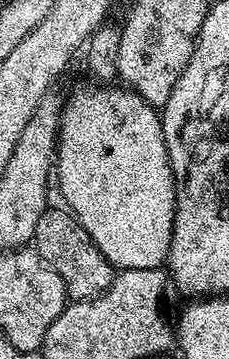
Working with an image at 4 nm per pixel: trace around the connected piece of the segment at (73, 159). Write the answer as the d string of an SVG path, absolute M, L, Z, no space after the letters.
M92 84L79 86L72 94L66 95L63 113L59 123L59 139L53 163L54 173L59 174L59 190L63 193L66 209L74 214L77 221L93 236L93 244L105 256L105 260L119 270L129 268L160 268L166 263L171 252L171 237L173 236L173 220L175 219L175 177L171 171L169 152L165 144L165 132L160 111L141 97L136 90L128 90L119 84Z

